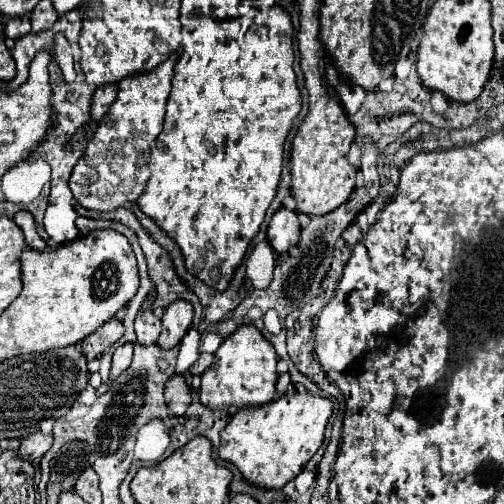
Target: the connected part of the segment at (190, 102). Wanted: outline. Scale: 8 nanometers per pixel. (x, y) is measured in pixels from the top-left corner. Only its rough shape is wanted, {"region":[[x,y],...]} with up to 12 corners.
{"region":[[290,15],[180,45],[138,207],[224,291],[302,107]]}

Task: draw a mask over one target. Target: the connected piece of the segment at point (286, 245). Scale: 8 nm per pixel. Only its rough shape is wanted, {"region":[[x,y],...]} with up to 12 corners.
{"region":[[288,209],[274,213],[268,243],[288,253],[300,241],[298,215]]}

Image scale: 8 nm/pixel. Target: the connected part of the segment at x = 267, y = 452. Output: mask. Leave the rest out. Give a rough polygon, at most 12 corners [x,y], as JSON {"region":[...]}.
{"region":[[298,391],[238,411],[218,457],[280,489],[324,443],[330,399]]}

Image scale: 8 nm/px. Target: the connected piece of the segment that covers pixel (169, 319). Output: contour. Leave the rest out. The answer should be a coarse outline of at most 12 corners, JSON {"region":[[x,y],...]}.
{"region":[[172,303],[162,315],[156,345],[176,347],[192,327],[190,303]]}

